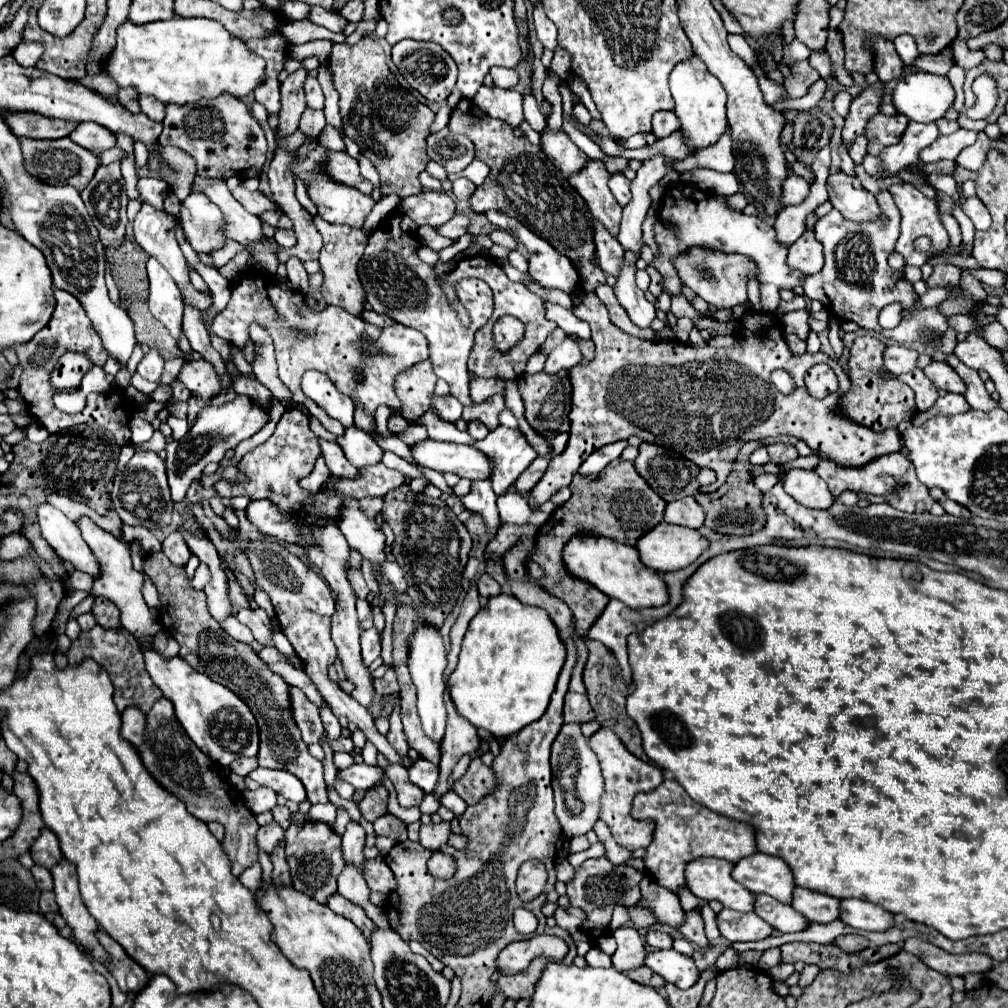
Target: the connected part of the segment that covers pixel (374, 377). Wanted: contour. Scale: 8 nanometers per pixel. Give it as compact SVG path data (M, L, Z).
M246 274L234 280L232 298L214 318L212 332L241 348L250 340L248 330L252 322L260 324L272 336L276 346L278 376L294 392L298 402L306 404L306 408L320 418L320 408L300 390L302 374L312 368L320 370L330 376L340 392L358 402L356 426L364 428L370 436L374 436L374 412L382 404L388 406L394 416L402 416L400 398L394 390L394 378L404 372L404 368L412 368L412 364L428 358L428 340L424 340L424 334L400 324L378 328L358 316L352 316L350 312L344 312L340 306L326 306L324 310L314 312L302 292L282 290L268 274Z

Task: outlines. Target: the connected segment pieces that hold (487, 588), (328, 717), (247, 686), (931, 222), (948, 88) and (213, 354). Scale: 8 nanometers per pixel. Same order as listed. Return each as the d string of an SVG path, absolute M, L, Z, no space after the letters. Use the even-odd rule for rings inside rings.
M482 574L482 576L478 578L478 592L480 592L480 596L484 596L484 598L492 598L492 596L502 594L502 588L500 588L500 584L498 584L490 574Z
M328 706L320 708L320 718L322 718L322 724L324 724L324 734L322 734L320 746L324 748L326 754L334 754L334 750L332 750L330 744L342 736L342 726L340 726L338 718L330 712Z
M156 552L144 558L142 564L144 574L152 580L152 584L158 588L162 610L160 620L164 628L176 638L180 644L180 656L198 672L206 672L212 680L228 686L232 692L236 692L252 710L258 728L260 728L260 750L258 750L258 766L262 768L274 768L274 770L288 770L306 788L308 800L312 804L328 802L326 796L326 784L324 784L324 766L322 760L314 758L308 752L308 744L304 744L300 736L300 728L296 728L296 722L292 722L292 698L290 698L290 684L284 682L284 678L276 672L272 672L258 654L248 646L224 632L220 624L210 616L206 608L206 596L204 590L194 590L190 578L186 576L184 566L176 568L164 556L164 552Z
M910 182L892 184L892 186L888 188L888 192L892 194L892 198L894 198L894 202L896 202L896 206L898 206L900 214L902 214L900 238L898 238L898 242L896 242L896 252L906 258L906 264L908 264L908 266L922 266L922 264L926 262L926 256L914 248L912 242L914 242L916 238L928 236L928 238L932 240L932 246L934 246L932 250L936 250L936 252L938 252L938 250L944 250L944 248L948 246L948 232L946 232L946 228L942 226L940 216L936 214L936 204L934 204L930 198L926 198L926 196L924 196L914 184L910 184ZM912 262L916 262L916 264L912 264Z
M912 72L898 80L892 92L892 104L898 114L904 114L912 122L934 122L944 116L944 112L954 102L954 90L946 76L936 76L928 72Z
M184 304L184 306L186 306L186 308L184 308L184 318L182 318L182 330L184 330L184 334L186 334L186 338L188 338L190 346L192 346L192 350L200 352L204 360L208 360L208 362L214 364L216 372L222 376L222 384L224 384L222 392L224 392L224 390L228 388L228 384L230 384L230 376L228 376L228 372L226 372L226 368L224 368L224 360L222 360L220 354L210 346L208 332L206 332L206 328L204 328L204 324L202 324L202 310L192 308L190 304Z

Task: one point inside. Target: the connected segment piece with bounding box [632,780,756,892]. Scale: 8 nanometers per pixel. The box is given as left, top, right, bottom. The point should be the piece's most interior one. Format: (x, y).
(684, 830)

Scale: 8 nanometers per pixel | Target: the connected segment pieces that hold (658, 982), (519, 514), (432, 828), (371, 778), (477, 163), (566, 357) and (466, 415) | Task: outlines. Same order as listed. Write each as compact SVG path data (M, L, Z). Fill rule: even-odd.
M640 966L639 968L627 971L626 975L639 984L654 986L654 988L658 988L658 986L662 986L662 984L664 984L664 980L662 980L662 978L658 978L654 972L650 972L646 966Z
M508 492L508 494L498 496L498 512L500 512L502 522L512 522L512 524L532 522L536 526L542 526L548 520L548 514L544 512L532 514L526 498L522 498L518 492Z
M440 822L440 824L428 824L420 828L420 844L428 850L438 850L448 842L452 834L452 824L450 822Z
M352 764L350 768L336 770L336 776L348 784L352 784L356 790L368 790L382 782L382 768L374 768L368 764Z
M472 160L460 174L450 176L450 180L458 178L458 176L464 176L464 178L472 180L476 186L480 186L480 184L484 184L484 180L486 180L486 176L488 176L488 166L486 166L482 160Z
M566 336L566 340L548 354L548 360L544 364L544 372L556 374L560 370L568 370L568 368L580 364L580 360L582 360L582 354L580 354L578 344Z
M494 394L492 398L480 402L480 404L470 404L463 409L462 417L466 422L470 420L480 420L488 426L488 430L494 430L498 426L498 414L504 410L504 396Z

